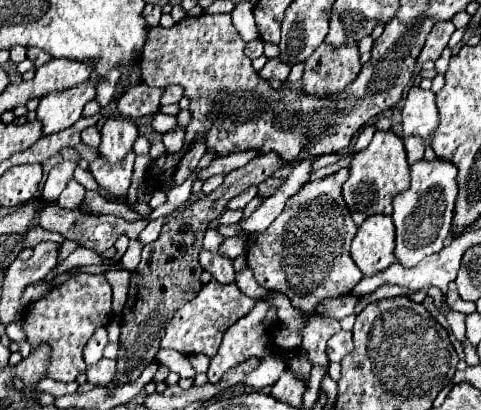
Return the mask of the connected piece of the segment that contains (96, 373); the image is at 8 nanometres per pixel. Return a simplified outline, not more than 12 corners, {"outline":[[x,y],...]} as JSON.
{"outline":[[101,358],[89,366],[91,386],[109,384],[117,376],[117,360]]}

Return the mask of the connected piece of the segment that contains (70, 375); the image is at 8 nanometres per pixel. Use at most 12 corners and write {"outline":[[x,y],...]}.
{"outline":[[75,274],[25,308],[31,344],[55,350],[49,378],[85,372],[89,336],[111,320],[111,286]]}

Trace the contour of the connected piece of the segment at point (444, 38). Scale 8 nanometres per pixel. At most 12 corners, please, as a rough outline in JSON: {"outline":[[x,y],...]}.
{"outline":[[439,22],[427,36],[417,62],[435,62],[455,32],[453,22]]}

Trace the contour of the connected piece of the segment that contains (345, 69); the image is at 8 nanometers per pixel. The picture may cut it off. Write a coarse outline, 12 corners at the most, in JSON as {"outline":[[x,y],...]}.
{"outline":[[321,44],[305,60],[301,88],[319,98],[355,80],[357,44],[331,52]]}

